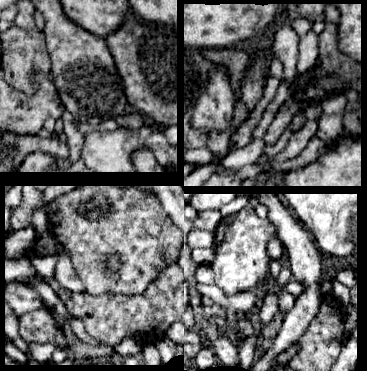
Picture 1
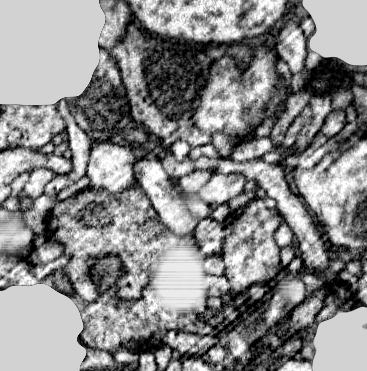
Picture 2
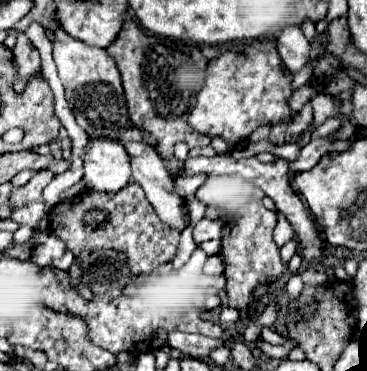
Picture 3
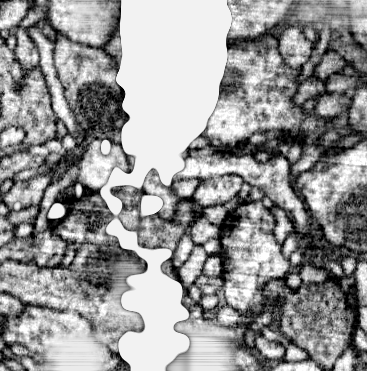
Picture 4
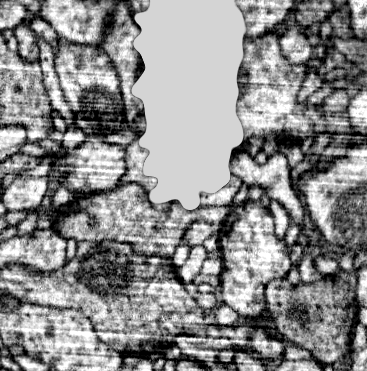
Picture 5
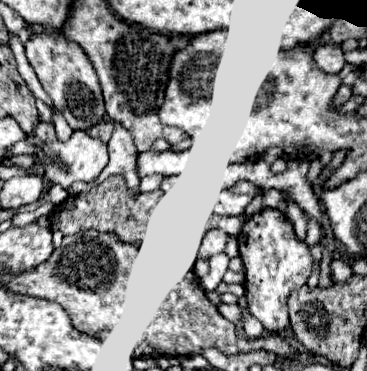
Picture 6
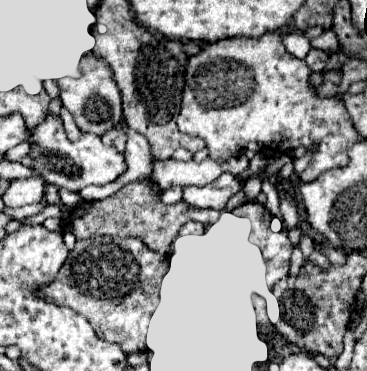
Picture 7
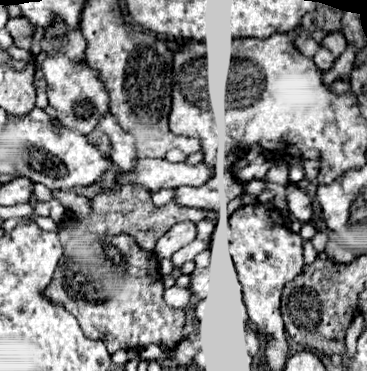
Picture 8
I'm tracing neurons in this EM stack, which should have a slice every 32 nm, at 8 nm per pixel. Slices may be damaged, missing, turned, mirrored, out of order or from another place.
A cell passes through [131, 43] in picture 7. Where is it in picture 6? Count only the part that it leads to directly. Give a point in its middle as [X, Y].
[130, 63]

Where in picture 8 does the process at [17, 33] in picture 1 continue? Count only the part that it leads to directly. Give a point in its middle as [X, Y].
[22, 32]

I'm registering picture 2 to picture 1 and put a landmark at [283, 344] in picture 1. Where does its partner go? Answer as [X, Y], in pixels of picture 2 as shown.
[294, 336]

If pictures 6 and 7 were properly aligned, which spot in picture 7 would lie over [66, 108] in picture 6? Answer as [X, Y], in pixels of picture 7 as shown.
[80, 114]

